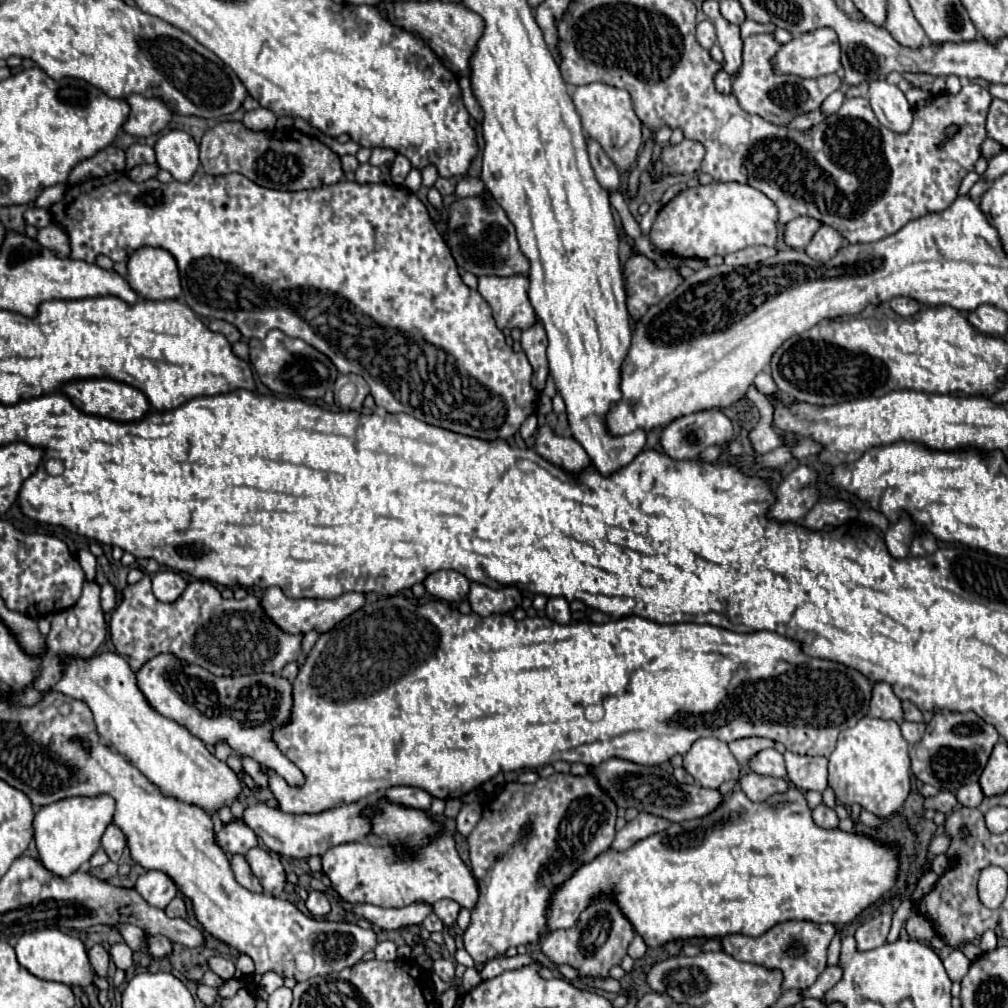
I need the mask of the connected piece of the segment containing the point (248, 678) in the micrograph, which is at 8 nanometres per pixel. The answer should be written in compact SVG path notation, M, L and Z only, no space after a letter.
M156 655L138 673L138 687L148 703L162 715L182 723L206 745L226 741L238 755L248 755L260 765L282 775L290 785L302 785L304 775L274 747L270 735L274 725L290 719L290 681L280 675L242 675L216 677L202 667L182 663L174 655Z

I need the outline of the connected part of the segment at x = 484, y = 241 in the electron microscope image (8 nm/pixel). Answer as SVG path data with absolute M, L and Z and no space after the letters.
M468 197L468 199L464 199L464 205L468 205L470 215L462 217L458 213L456 203L452 203L450 205L450 217L446 221L446 225L448 225L446 243L450 247L450 253L452 253L458 269L474 273L476 277L484 277L484 275L500 275L500 277L528 275L530 263L520 251L520 245L518 245L518 239L514 233L514 225L510 223L504 209L492 197L488 201L482 197Z

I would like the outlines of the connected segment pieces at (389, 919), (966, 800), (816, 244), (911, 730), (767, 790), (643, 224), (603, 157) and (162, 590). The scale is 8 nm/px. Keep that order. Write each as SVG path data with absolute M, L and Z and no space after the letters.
M340 901L340 907L346 911L352 911L358 917L368 919L372 925L378 925L382 929L398 929L398 927L412 927L420 925L422 919L432 913L432 905L426 901L416 901L402 909L384 909L376 905L352 905L346 901Z
M974 781L974 783L968 783L966 787L960 787L956 797L958 797L958 803L964 807L978 807L978 803L984 799L984 793L980 783Z
M820 225L812 241L808 243L806 253L816 261L826 261L832 259L840 247L842 247L842 235L838 235L838 231L834 231L830 225Z
M904 721L900 727L902 727L904 739L906 739L910 745L914 745L914 743L918 743L918 739L922 739L924 723L910 723L910 721Z
M746 773L744 777L738 779L742 791L746 793L746 797L750 801L758 801L758 799L768 799L772 793L778 791L786 791L788 781L786 779L774 779L774 777L762 777L756 773Z
M655 202L651 204L649 210L644 215L642 215L639 225L644 235L649 235L653 222L657 217L658 212L660 211L661 208L662 208L661 203Z
M594 139L588 141L588 153L590 153L590 163L594 167L596 179L598 183L608 191L618 191L620 189L620 175L616 165L610 161L610 157L602 151L602 147L598 143L594 143Z
M158 571L152 575L152 589L154 589L154 597L158 601L164 601L164 603L172 603L176 601L182 591L186 589L186 579L176 573L176 571Z

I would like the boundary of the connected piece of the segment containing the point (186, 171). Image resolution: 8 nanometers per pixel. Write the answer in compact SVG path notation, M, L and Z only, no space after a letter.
M170 131L162 135L156 145L156 159L162 169L166 169L176 181L186 183L200 167L198 145L184 131Z

